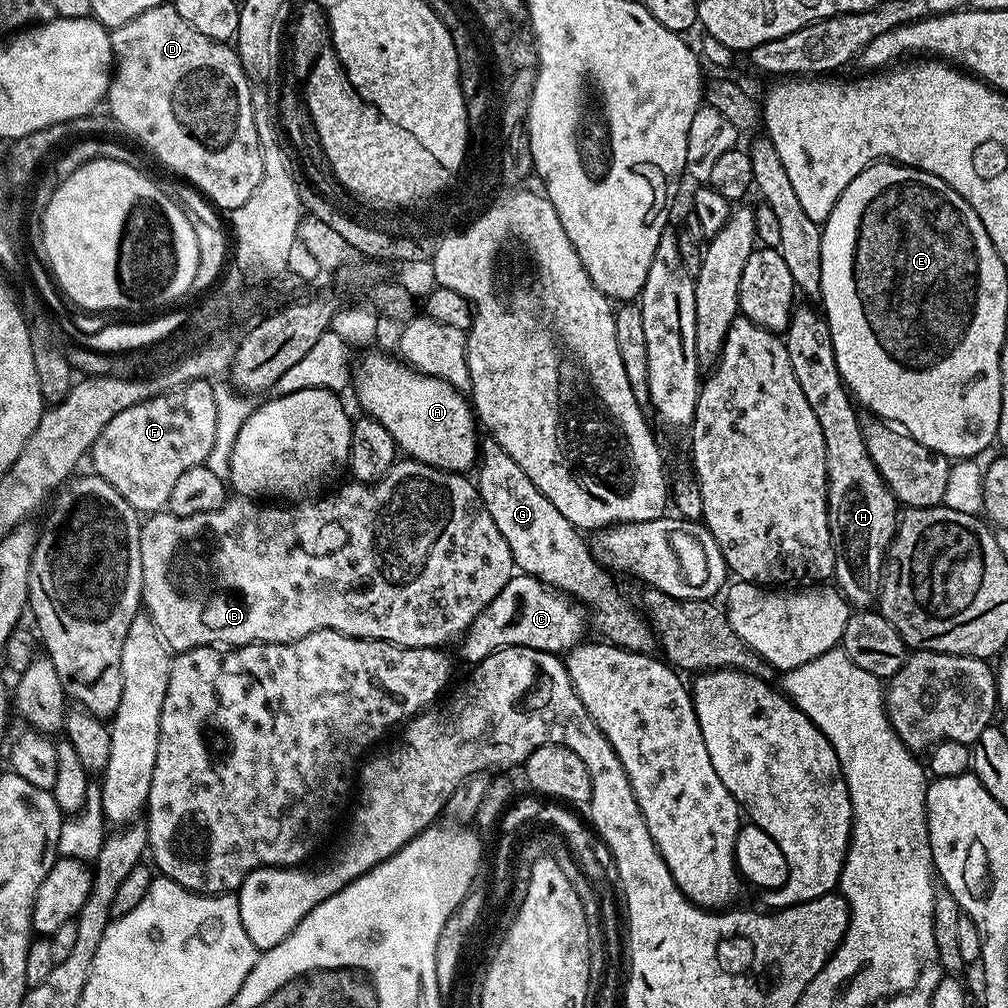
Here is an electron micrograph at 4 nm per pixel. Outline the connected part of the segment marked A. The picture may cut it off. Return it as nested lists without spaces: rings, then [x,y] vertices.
[[[365,351],[364,357],[354,364],[354,386],[356,382],[356,400],[363,411],[372,416],[386,430],[390,430],[390,438],[394,438],[397,449],[405,457],[440,468],[444,472],[467,473],[468,467],[478,460],[478,440],[476,444],[476,428],[478,420],[469,397],[444,380],[425,376],[416,368],[409,366],[403,359],[395,355],[387,356],[384,352]]]

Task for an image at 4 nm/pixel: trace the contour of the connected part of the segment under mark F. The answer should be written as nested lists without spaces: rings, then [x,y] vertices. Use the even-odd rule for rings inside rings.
[[[207,380],[183,384],[173,392],[164,392],[160,396],[150,398],[146,402],[138,402],[138,406],[130,406],[130,410],[122,410],[122,414],[114,414],[110,422],[106,422],[106,430],[96,439],[90,449],[90,461],[95,475],[100,476],[138,514],[151,514],[167,509],[168,499],[178,478],[186,474],[194,466],[207,461],[210,450],[214,446],[214,432],[217,425],[217,407],[214,402],[214,388]]]

